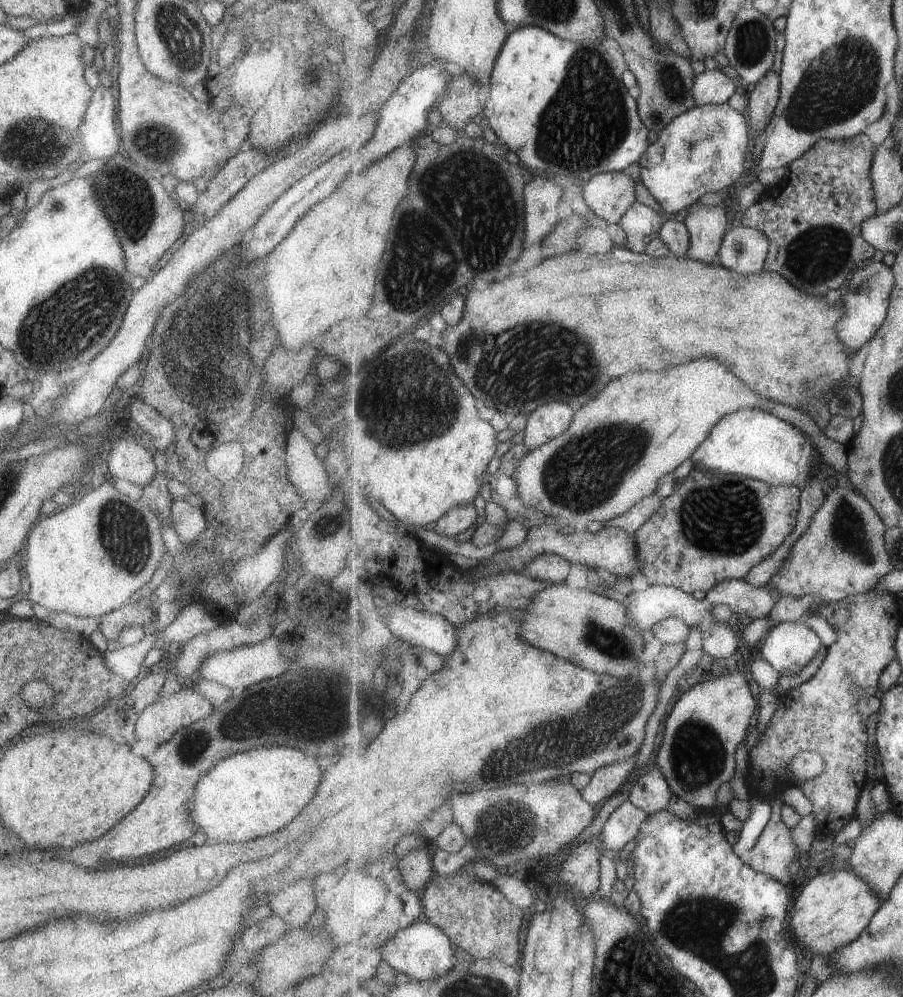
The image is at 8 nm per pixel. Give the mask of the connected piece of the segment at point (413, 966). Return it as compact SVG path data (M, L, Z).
M415 922L406 929L397 931L383 946L382 958L385 972L404 973L415 981L445 976L458 963L456 947L444 929L431 922Z

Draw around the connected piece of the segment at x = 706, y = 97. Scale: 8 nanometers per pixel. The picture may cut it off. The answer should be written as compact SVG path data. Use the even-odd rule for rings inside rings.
M721 68L703 71L697 76L694 86L697 106L729 102L737 93L737 84Z

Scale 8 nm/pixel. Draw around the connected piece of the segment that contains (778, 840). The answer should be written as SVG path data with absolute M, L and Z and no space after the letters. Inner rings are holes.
M781 795L773 796L770 801L773 809L771 820L759 837L757 846L752 848L747 863L753 870L775 877L786 887L791 887L796 876L789 874L789 864L797 860L799 850L793 842L791 829L781 820Z

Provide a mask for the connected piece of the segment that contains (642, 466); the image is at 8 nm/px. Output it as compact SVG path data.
M701 358L665 372L635 372L633 376L627 374L613 380L613 384L609 384L599 398L577 409L567 431L530 450L521 459L516 470L518 495L522 501L542 511L548 520L556 521L562 528L585 528L586 524L595 520L602 524L611 521L612 524L613 520L627 514L641 499L654 495L661 479L690 459L725 416L741 409L767 411L797 424L807 436L817 440L817 422L809 414L762 397L721 362L713 358Z

